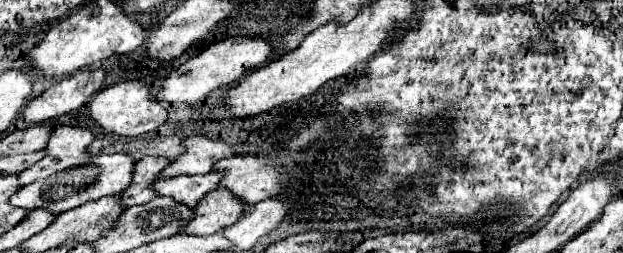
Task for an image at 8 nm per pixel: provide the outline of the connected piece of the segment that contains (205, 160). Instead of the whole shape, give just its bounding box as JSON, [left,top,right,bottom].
[161,136,235,178]

